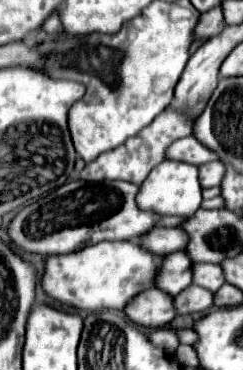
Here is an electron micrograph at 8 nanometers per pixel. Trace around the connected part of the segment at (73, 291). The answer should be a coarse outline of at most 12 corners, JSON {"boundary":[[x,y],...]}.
{"boundary":[[139,241],[49,255],[43,289],[87,311],[155,287],[163,255]]}

